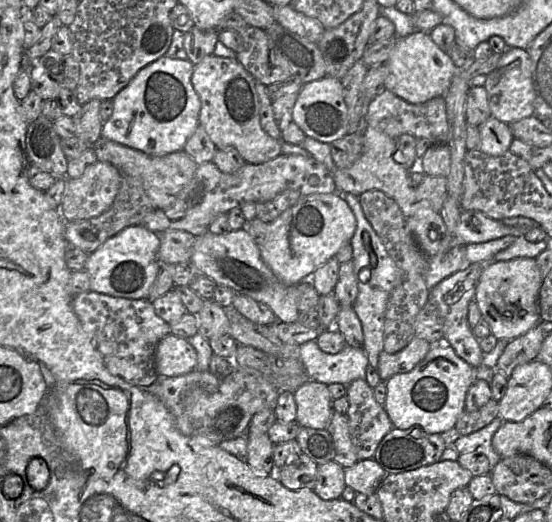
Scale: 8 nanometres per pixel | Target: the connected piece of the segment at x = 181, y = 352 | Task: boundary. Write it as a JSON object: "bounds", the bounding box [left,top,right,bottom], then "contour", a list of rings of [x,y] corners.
{"bounds":[155,333,197,377],"contour":[[[170,333],[158,343],[155,362],[160,377],[180,376],[196,368],[197,353],[188,340]]]}

